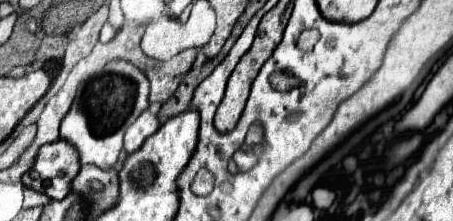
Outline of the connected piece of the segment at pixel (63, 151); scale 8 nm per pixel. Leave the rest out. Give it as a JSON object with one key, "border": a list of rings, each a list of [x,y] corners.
{"border":[[[65,141],[43,145],[29,171],[23,175],[23,185],[45,193],[51,199],[63,199],[69,193],[71,181],[79,173],[77,151]]]}

